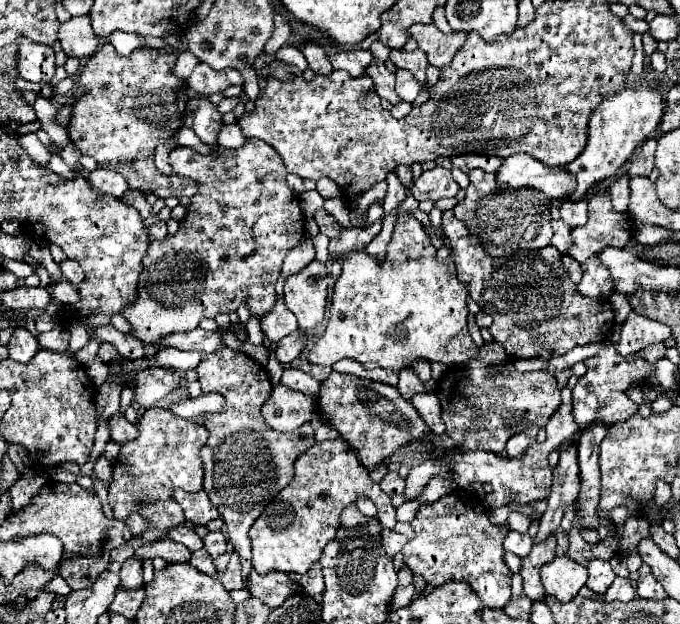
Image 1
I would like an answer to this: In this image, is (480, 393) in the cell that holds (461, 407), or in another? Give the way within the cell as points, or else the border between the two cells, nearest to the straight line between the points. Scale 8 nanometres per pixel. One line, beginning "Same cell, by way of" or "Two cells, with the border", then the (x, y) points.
Same cell, by way of (464, 392)

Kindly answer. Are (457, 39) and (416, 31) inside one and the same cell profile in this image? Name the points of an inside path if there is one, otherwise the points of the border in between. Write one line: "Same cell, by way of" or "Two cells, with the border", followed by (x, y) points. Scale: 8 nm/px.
Same cell, by way of (437, 41)

